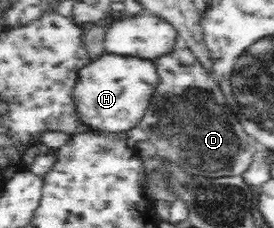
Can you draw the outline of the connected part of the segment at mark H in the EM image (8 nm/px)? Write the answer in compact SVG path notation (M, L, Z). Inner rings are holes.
M103 53L79 68L72 88L72 101L85 126L97 132L127 132L138 126L157 83L157 70L150 60Z

